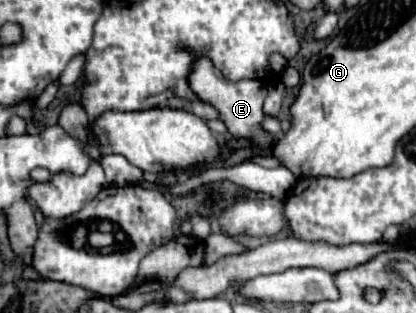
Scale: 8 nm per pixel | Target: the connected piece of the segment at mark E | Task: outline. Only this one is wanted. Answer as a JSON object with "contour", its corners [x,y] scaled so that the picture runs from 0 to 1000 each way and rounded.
{"contour":[[[481,179],[481,192],[471,192],[471,204],[462,204],[462,230],[452,243],[452,262],[457,262],[462,294],[471,294],[471,307],[486,326],[514,339],[529,358],[529,383],[543,396],[543,409],[558,435],[601,441],[620,466],[649,460],[644,422],[635,422],[625,409],[625,390],[635,377],[630,326],[635,326],[635,307],[644,300],[639,262],[630,262],[630,256],[572,256],[567,268],[558,268],[558,256],[538,256],[538,236],[510,204],[510,192],[500,192],[500,179]]]}

